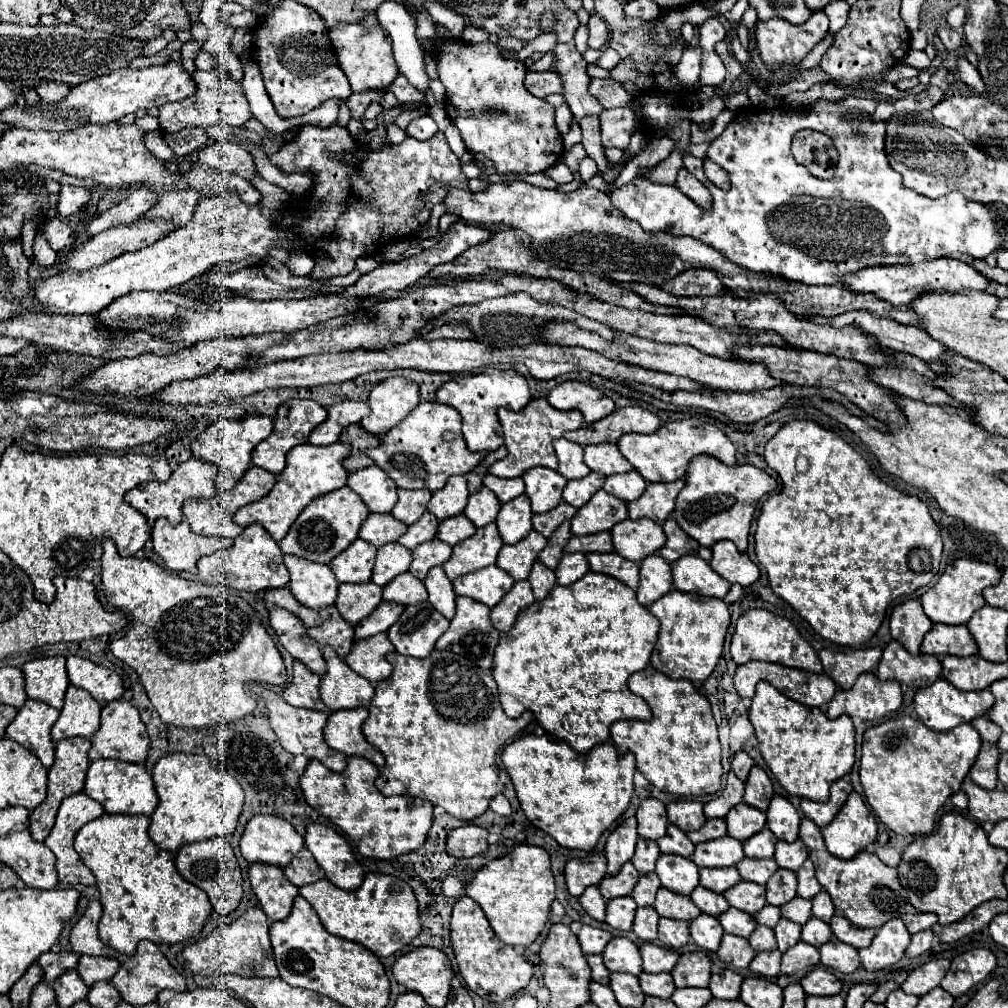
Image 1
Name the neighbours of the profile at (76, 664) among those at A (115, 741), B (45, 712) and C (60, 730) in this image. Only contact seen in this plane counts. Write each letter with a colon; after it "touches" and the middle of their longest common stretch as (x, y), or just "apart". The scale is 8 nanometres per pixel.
A: touches (111, 700)
B: apart
C: touches (88, 693)

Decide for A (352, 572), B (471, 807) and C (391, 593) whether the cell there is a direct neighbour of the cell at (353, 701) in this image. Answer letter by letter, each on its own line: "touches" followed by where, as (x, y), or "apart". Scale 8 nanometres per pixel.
A: apart
B: touches (373, 696)
C: apart

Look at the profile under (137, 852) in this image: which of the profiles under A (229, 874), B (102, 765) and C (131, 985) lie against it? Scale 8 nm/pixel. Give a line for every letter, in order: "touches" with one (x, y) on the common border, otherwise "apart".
A: touches (191, 882)
B: touches (139, 814)
C: touches (141, 941)

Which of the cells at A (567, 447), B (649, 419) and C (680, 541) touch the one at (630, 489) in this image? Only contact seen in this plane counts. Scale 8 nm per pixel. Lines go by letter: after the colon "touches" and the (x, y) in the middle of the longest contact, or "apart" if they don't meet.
A: apart
B: apart
C: apart

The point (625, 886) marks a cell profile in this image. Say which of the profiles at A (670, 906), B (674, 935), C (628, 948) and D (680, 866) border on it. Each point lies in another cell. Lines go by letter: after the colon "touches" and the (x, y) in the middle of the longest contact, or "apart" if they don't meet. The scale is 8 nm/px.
A: apart
B: apart
C: apart
D: apart

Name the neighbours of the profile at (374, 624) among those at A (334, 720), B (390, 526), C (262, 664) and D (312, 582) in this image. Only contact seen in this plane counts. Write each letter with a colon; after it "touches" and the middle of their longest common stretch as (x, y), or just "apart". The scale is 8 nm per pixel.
A: apart
B: apart
C: apart
D: apart

